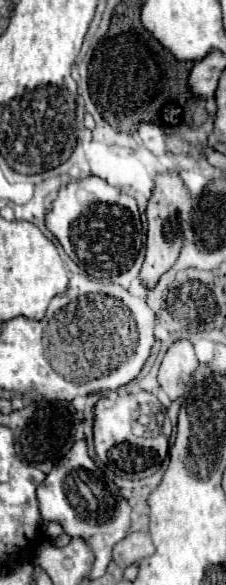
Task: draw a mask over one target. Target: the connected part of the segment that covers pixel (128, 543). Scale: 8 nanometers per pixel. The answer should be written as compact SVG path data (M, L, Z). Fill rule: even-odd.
M131 532L113 548L113 560L117 566L127 568L131 564L137 564L141 558L151 556L153 550L155 548L147 532Z

